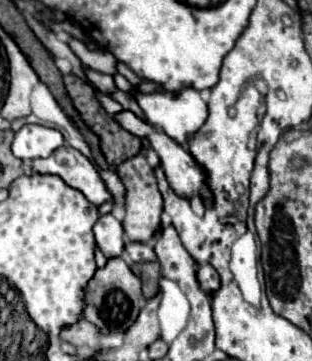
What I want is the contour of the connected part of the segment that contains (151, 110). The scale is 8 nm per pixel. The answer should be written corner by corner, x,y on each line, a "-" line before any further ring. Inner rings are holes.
114,74
113,79
120,90
131,93
137,98
137,102
141,104
141,110
143,110
143,114
147,118
147,122
155,122
157,128
161,128
165,134
169,134
179,144
185,144
193,136
193,132
197,132
203,126
203,122
207,118
207,104
199,96
199,92
193,90
193,88
183,88
179,92
153,92
153,94
143,94
136,92
129,81
121,74

